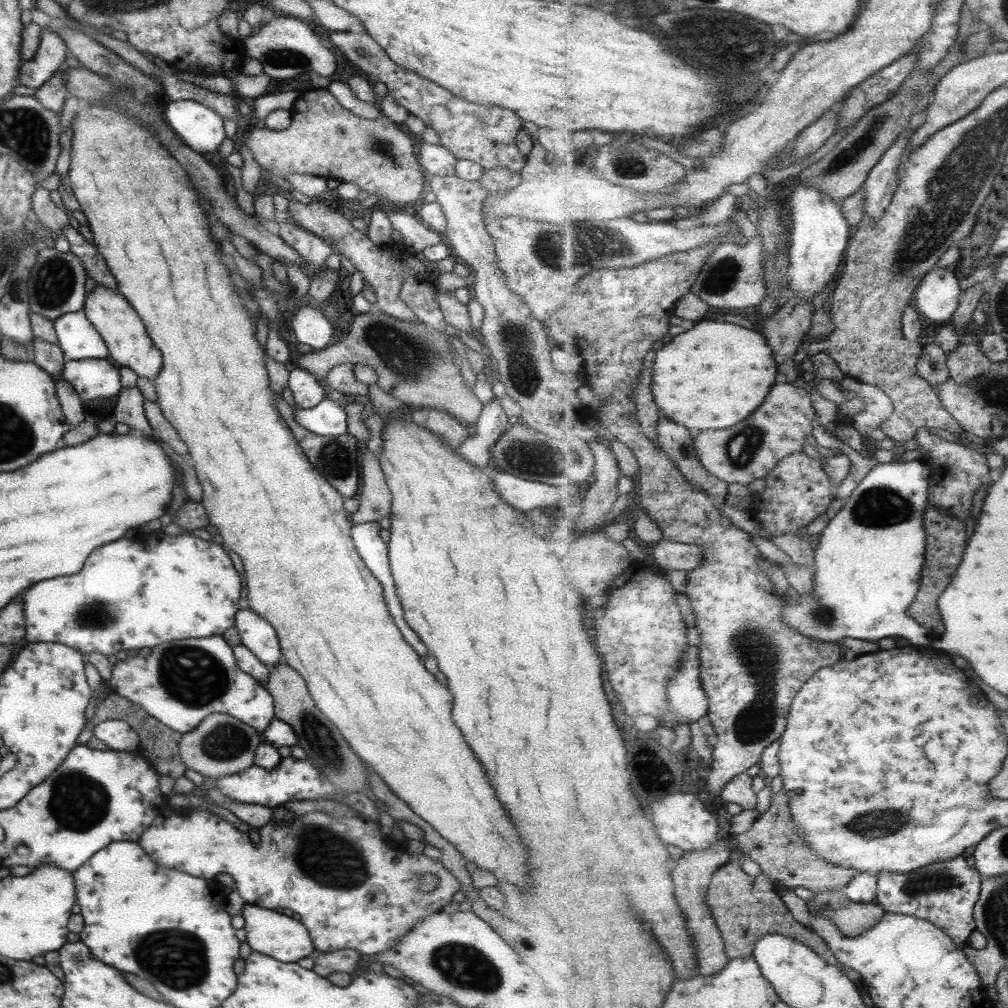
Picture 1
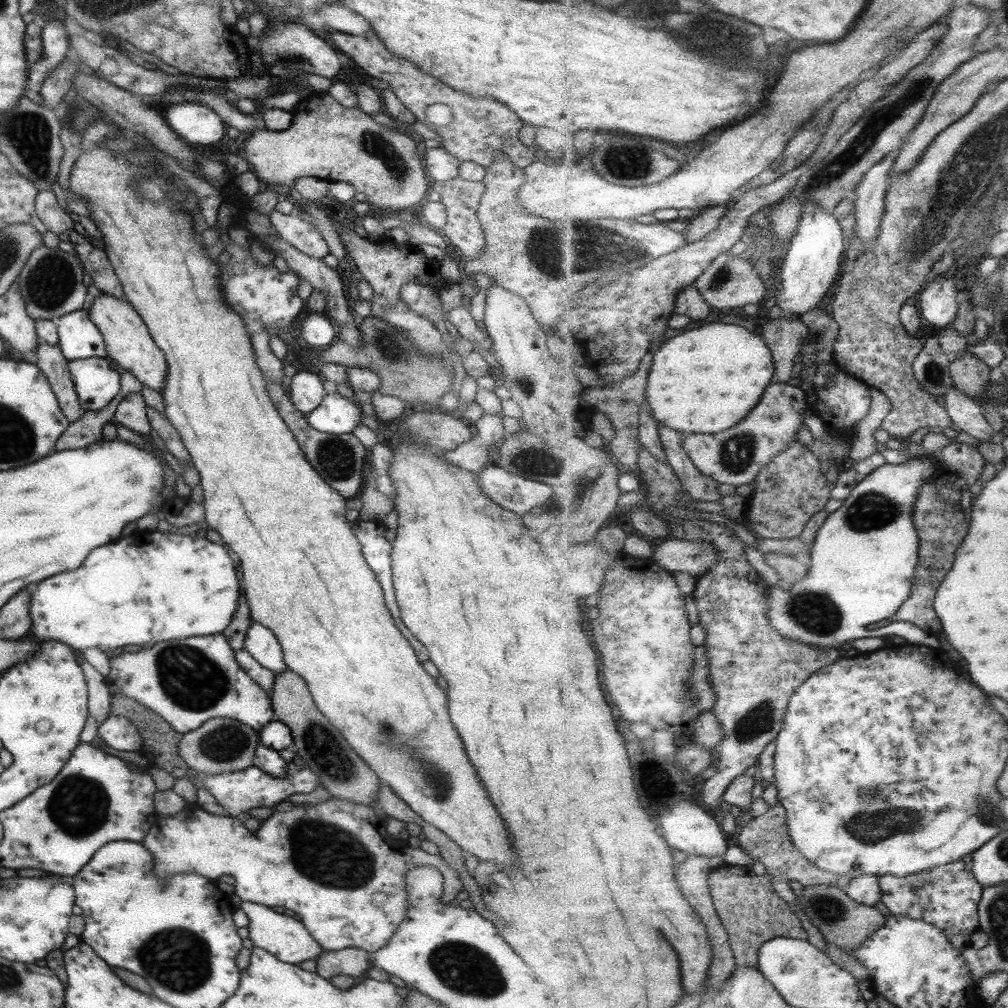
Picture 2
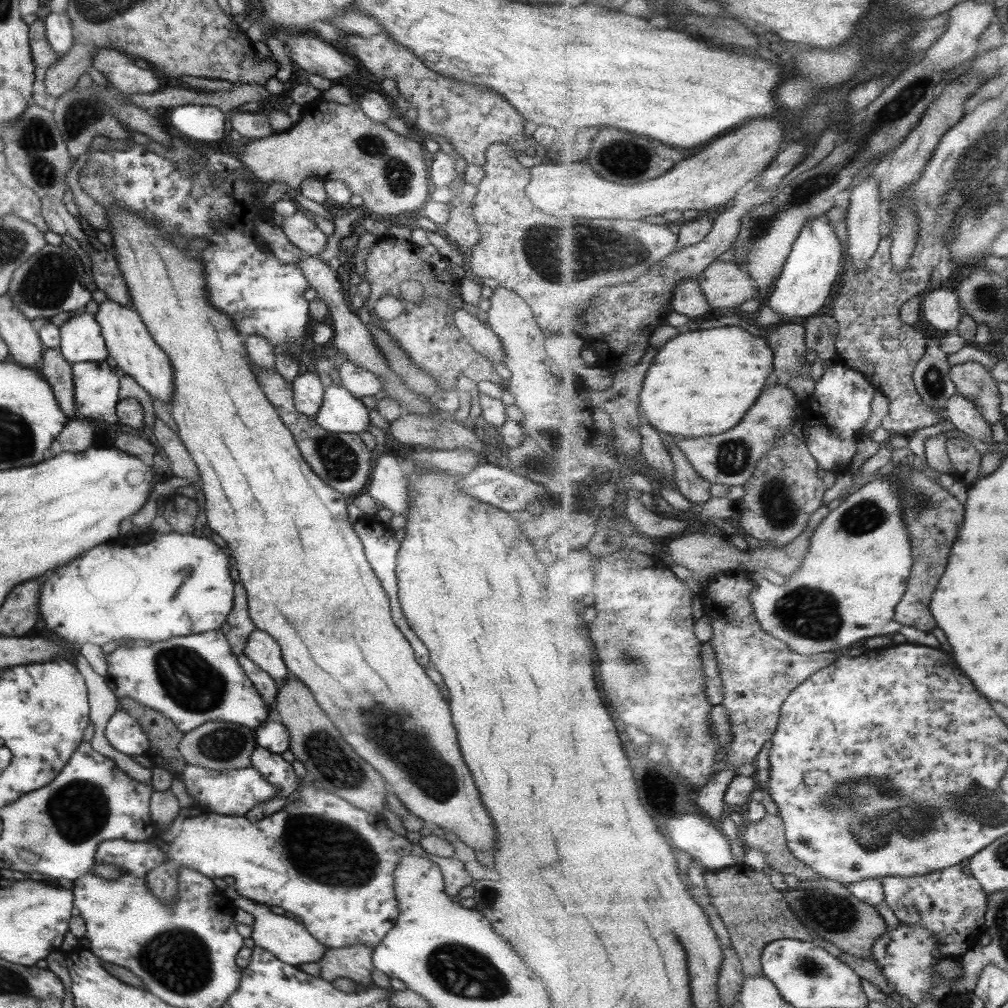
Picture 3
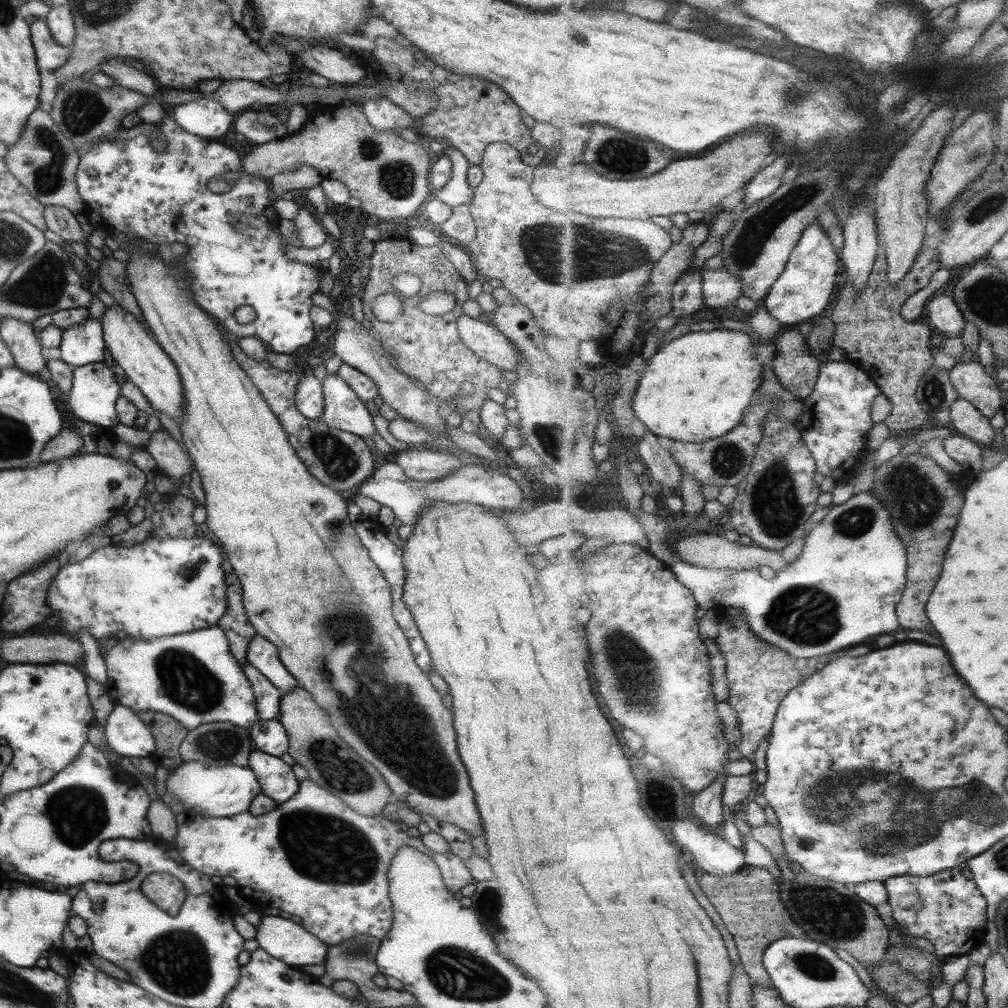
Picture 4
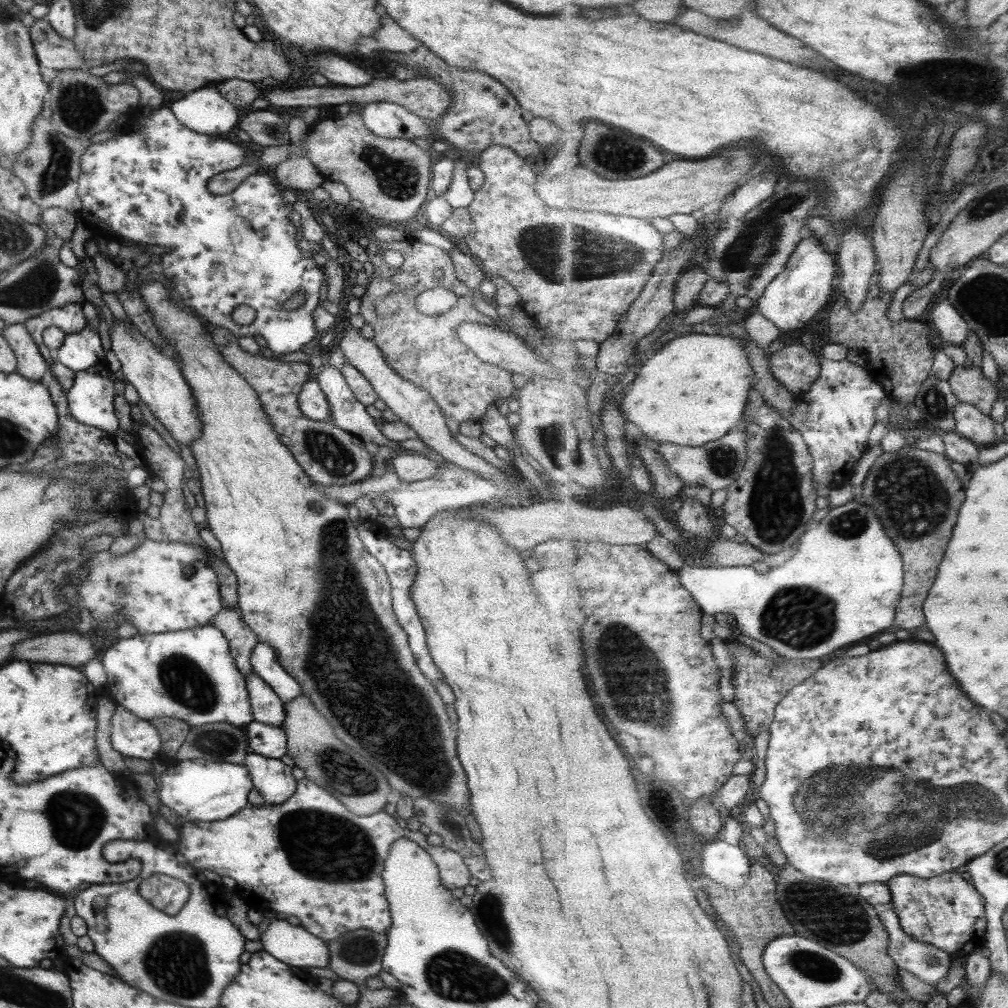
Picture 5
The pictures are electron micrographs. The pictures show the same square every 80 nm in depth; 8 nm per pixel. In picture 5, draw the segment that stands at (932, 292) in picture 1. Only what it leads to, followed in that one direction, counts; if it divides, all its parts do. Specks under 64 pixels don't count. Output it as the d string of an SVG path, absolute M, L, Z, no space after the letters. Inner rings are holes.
M942 300L931 311L932 322L943 342L965 344L970 333L969 323L949 300Z

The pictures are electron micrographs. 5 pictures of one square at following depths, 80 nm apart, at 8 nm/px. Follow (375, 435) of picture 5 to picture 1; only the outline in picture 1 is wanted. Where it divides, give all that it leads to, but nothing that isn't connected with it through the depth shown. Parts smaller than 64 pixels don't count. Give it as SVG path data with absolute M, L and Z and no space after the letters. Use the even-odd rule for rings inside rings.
M327 398L321 399L313 408L300 409L295 406L295 423L301 428L321 437L346 434L345 413L340 405Z

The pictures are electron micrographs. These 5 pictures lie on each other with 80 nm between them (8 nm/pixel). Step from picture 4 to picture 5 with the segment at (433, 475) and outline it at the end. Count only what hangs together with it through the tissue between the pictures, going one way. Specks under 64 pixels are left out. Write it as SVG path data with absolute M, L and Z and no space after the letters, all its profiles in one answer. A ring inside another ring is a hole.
M401 451L391 457L395 474L400 481L413 482L429 478L436 473L438 464L415 452Z

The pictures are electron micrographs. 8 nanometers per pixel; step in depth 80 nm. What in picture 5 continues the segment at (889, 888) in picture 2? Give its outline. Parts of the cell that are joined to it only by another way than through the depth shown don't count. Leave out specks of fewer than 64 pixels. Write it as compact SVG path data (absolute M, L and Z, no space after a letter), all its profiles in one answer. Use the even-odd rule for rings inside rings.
M951 871L933 878L919 878L913 875L899 875L887 881L892 894L891 906L900 915L900 923L907 934L915 939L935 945L937 948L955 954L962 952L969 955L978 946L984 947L988 918L986 917L985 897L976 889L972 882L967 882L961 873Z

